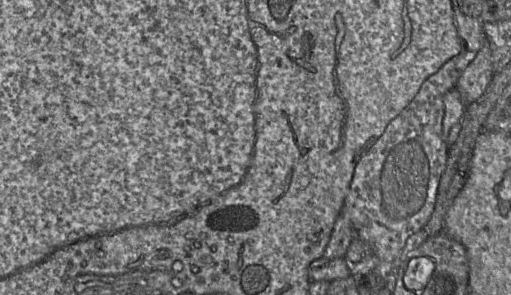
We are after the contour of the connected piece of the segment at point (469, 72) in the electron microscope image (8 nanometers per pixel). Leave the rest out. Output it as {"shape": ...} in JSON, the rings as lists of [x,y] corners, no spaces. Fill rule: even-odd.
{"shape":[[[486,42],[465,68],[455,86],[466,106],[483,95],[494,74],[491,50]]]}

